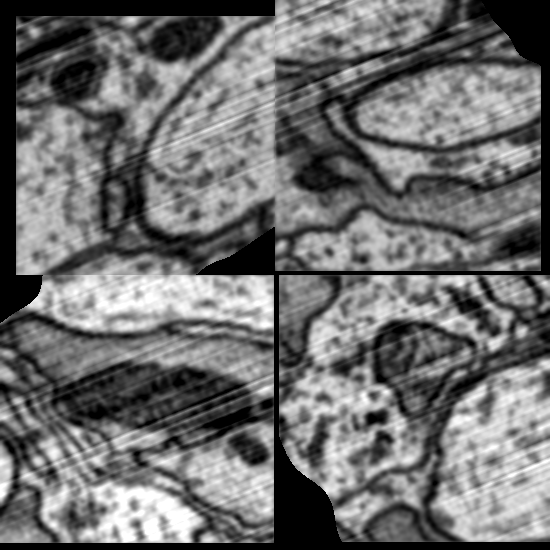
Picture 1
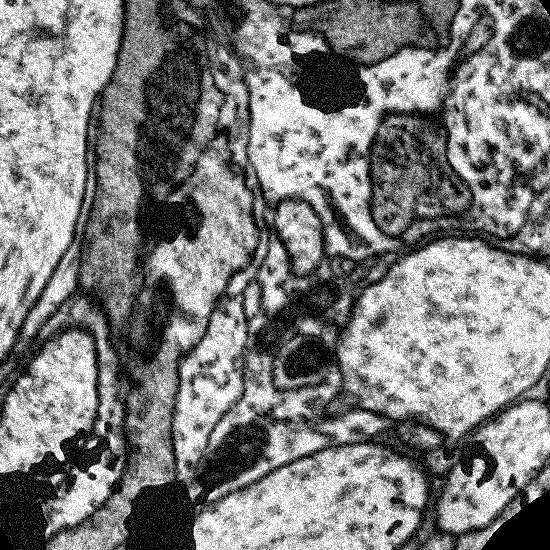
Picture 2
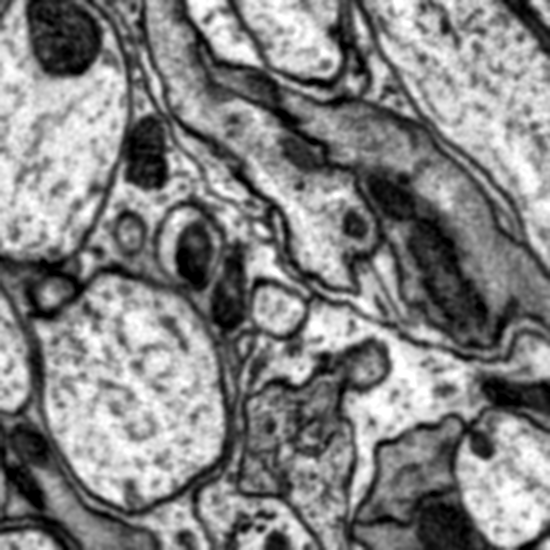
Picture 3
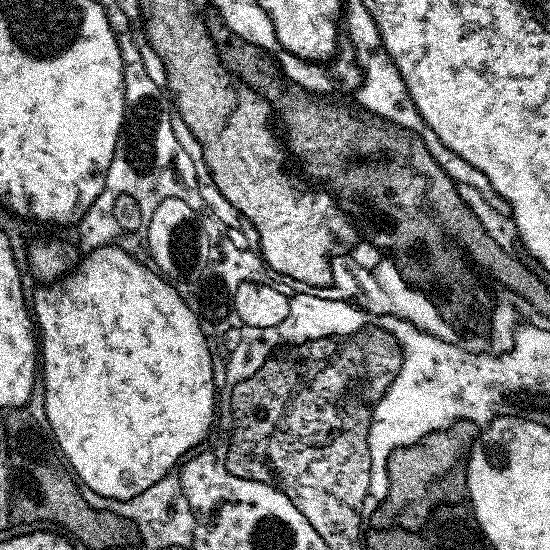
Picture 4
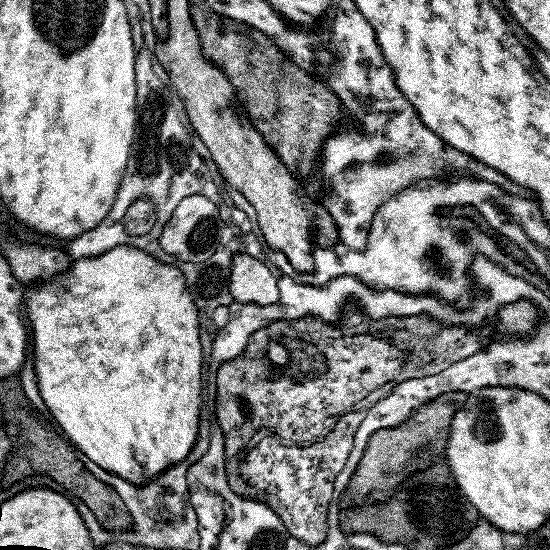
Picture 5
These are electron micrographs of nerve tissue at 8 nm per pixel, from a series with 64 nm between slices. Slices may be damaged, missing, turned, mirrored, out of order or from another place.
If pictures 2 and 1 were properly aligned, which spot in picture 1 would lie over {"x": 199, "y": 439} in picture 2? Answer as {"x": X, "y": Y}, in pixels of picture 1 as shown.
{"x": 429, "y": 257}

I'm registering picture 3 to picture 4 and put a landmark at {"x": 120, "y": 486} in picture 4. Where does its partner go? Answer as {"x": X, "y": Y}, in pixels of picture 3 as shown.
{"x": 123, "y": 491}

